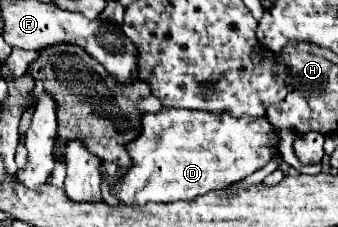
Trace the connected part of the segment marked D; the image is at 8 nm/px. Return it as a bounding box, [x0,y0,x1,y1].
[101,109,279,207]

